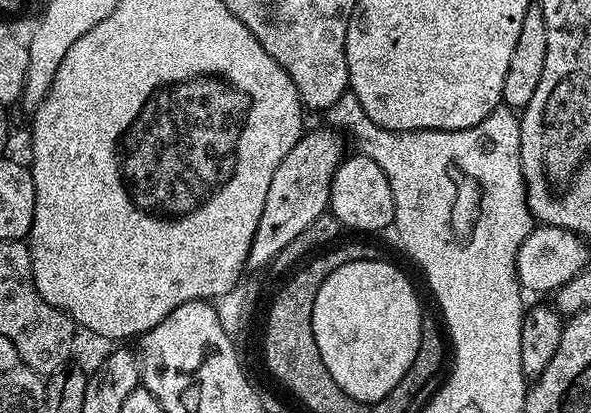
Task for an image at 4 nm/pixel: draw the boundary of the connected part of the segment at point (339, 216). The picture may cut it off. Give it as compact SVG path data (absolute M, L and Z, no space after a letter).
M354 152L352 156L343 157L342 162L336 168L330 185L329 213L336 216L336 220L349 230L387 230L394 224L394 201L392 200L392 184L388 184L388 176L380 172L380 164L368 156Z

